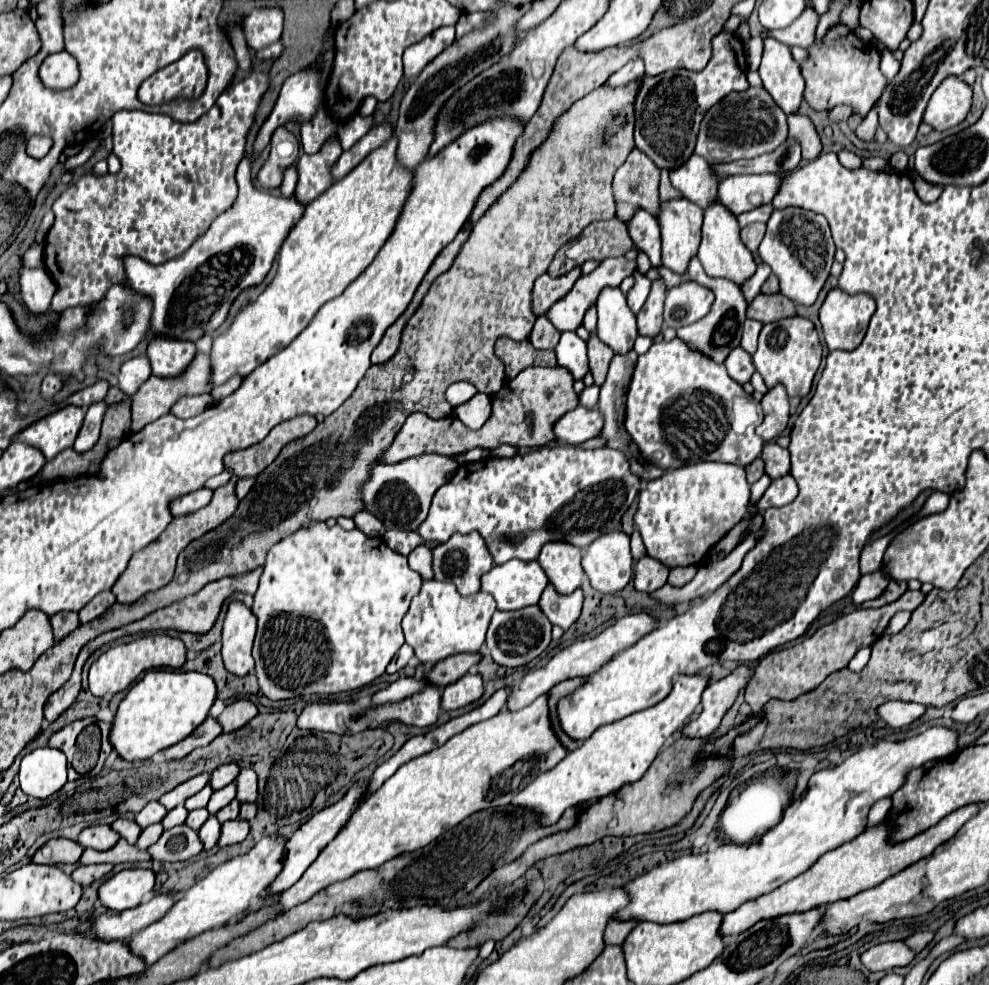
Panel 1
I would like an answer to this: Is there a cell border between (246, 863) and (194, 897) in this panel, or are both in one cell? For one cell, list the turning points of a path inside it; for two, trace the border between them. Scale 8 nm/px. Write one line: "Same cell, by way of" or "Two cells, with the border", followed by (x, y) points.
Same cell, by way of (236, 882)

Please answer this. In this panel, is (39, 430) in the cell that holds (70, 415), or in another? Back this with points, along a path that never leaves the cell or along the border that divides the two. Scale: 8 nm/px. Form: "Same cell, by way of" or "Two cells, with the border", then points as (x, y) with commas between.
Same cell, by way of (60, 432), (47, 432)

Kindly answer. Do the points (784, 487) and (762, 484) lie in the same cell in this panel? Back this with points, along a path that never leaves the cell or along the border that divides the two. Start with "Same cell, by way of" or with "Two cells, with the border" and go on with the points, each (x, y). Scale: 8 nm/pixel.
Two cells, with the border (752, 504), (761, 499), (761, 496), (763, 496), (765, 490), (769, 488), (773, 480)

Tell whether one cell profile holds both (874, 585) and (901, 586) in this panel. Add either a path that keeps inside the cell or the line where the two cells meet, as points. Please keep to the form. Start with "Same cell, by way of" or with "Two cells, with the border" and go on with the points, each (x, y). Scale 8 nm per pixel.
Two cells, with the border (857, 605), (869, 600), (874, 600), (883, 595), (883, 592), (885, 592), (886, 588), (888, 587), (890, 579)

